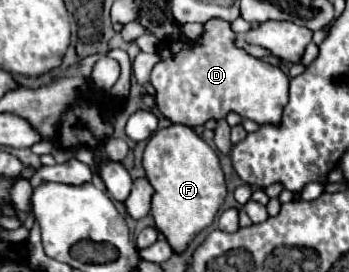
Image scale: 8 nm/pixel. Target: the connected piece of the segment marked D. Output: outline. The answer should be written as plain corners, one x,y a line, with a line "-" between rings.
210,19
204,23
204,31
198,41
166,41
160,49
160,61
152,69
152,87
156,89
156,103
160,113
172,123
182,123
188,127
204,125
210,119
224,119
230,111
238,113
242,119
252,119
262,123
280,123
282,109
288,103
288,75
262,59
252,57
236,45
236,33
230,21

